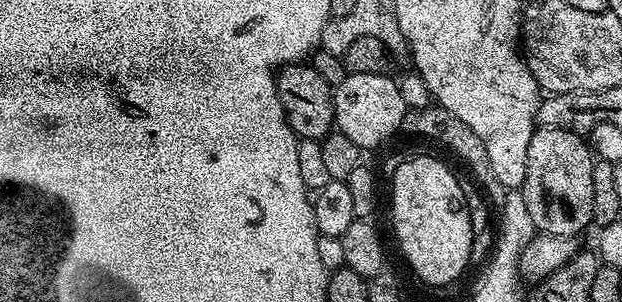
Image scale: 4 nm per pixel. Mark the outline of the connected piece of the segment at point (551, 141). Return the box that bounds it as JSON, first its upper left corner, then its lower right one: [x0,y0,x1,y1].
[520,126,596,238]

